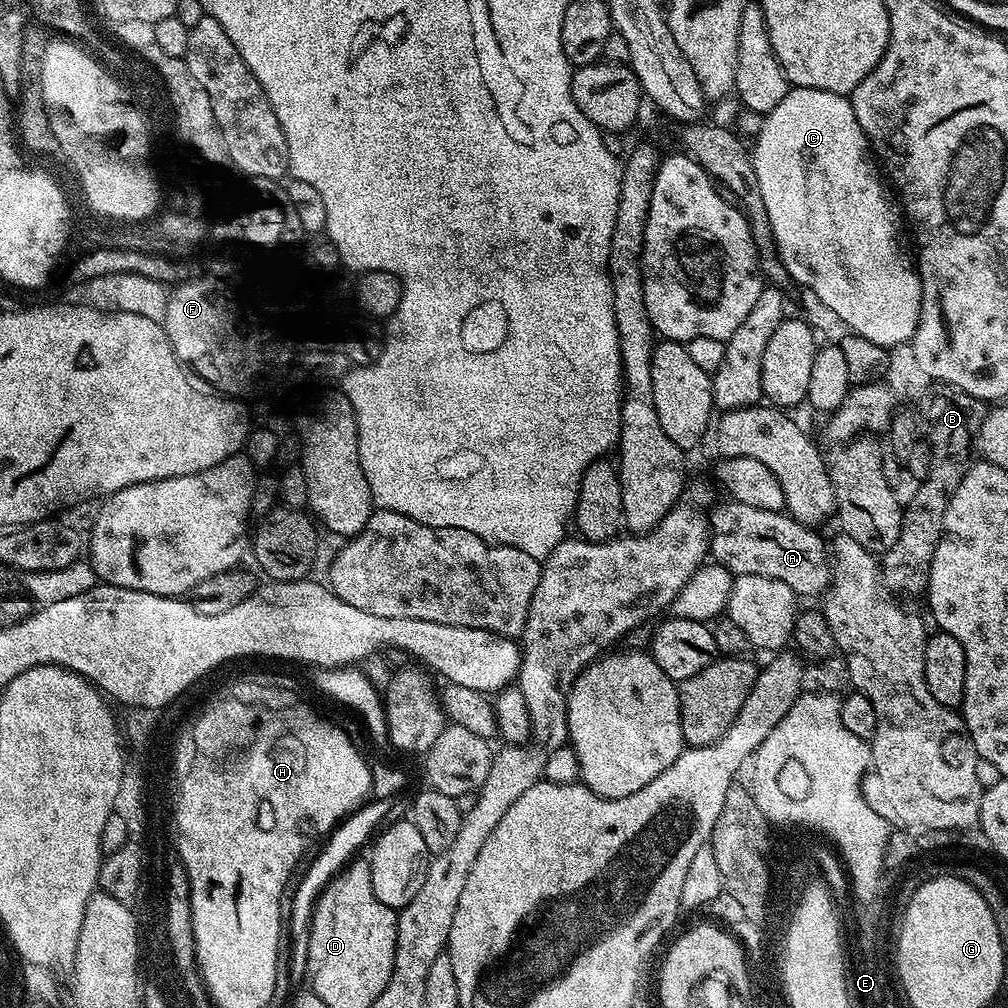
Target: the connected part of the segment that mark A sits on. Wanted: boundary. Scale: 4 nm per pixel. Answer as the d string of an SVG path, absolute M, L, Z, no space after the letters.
M727 502L710 512L710 556L717 564L736 576L758 574L786 582L797 597L819 597L830 583L830 552L819 531L799 524L784 512L758 510Z

